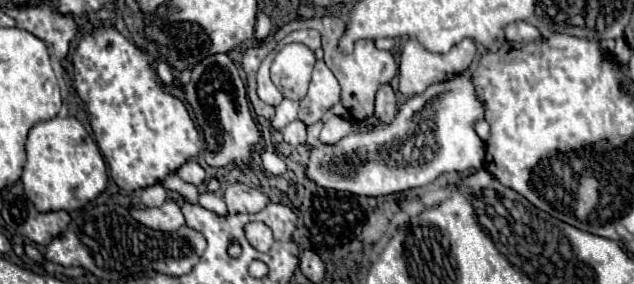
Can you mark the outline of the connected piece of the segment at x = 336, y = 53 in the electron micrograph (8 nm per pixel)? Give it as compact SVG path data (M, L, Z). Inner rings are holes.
M327 17L321 23L319 33L323 37L325 63L333 69L333 75L337 77L337 81L341 85L341 101L339 101L335 111L341 117L349 117L349 121L361 121L361 119L373 115L375 93L377 93L379 85L389 83L395 77L397 65L395 65L393 55L389 51L377 49L371 39L359 39L355 43L355 51L353 53L339 51L339 41L341 41L341 35L345 35L345 27L347 27L347 23L341 17ZM371 53L373 53L373 57L371 57Z

